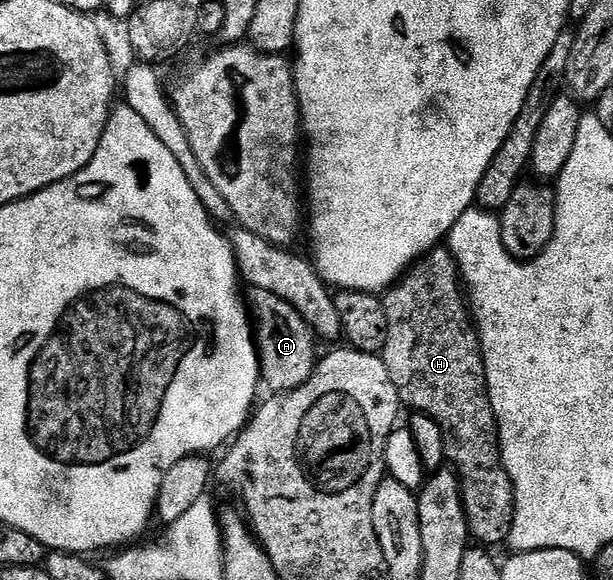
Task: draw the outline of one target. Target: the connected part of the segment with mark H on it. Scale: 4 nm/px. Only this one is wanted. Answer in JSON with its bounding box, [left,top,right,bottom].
[382,246,518,546]

